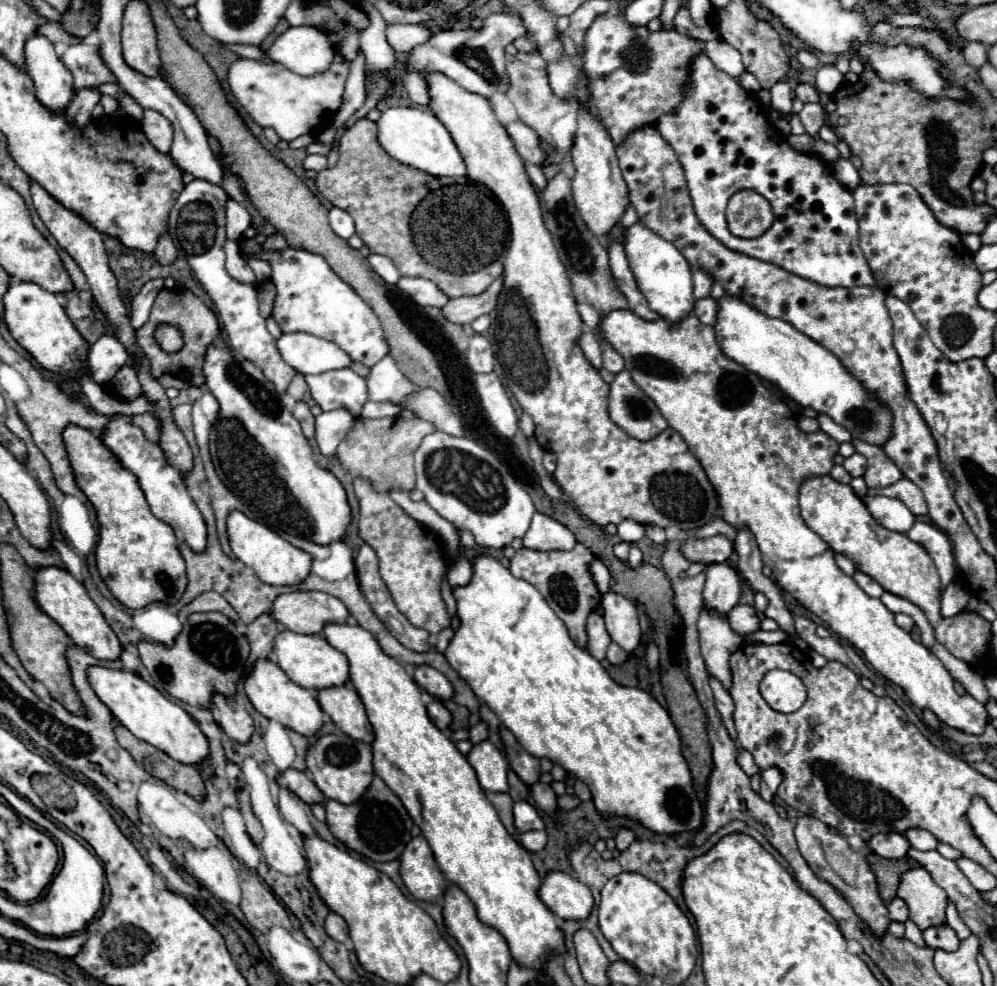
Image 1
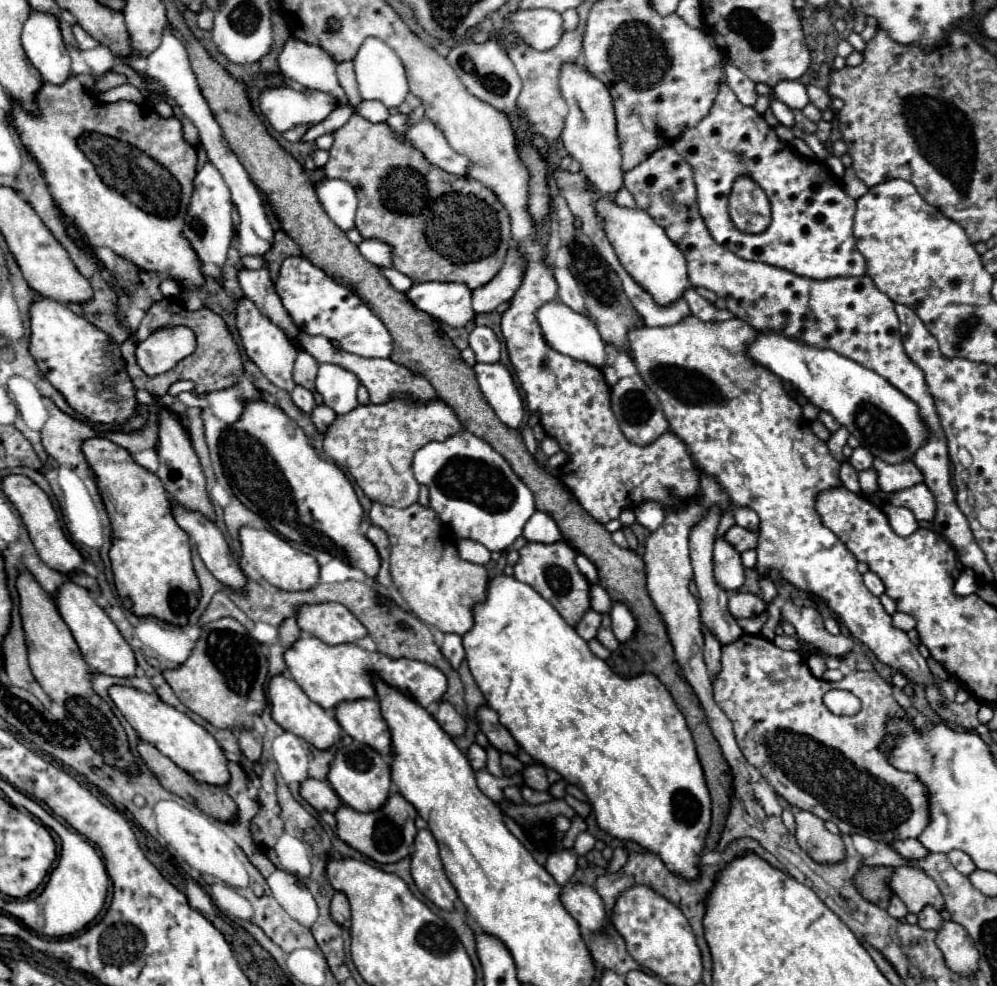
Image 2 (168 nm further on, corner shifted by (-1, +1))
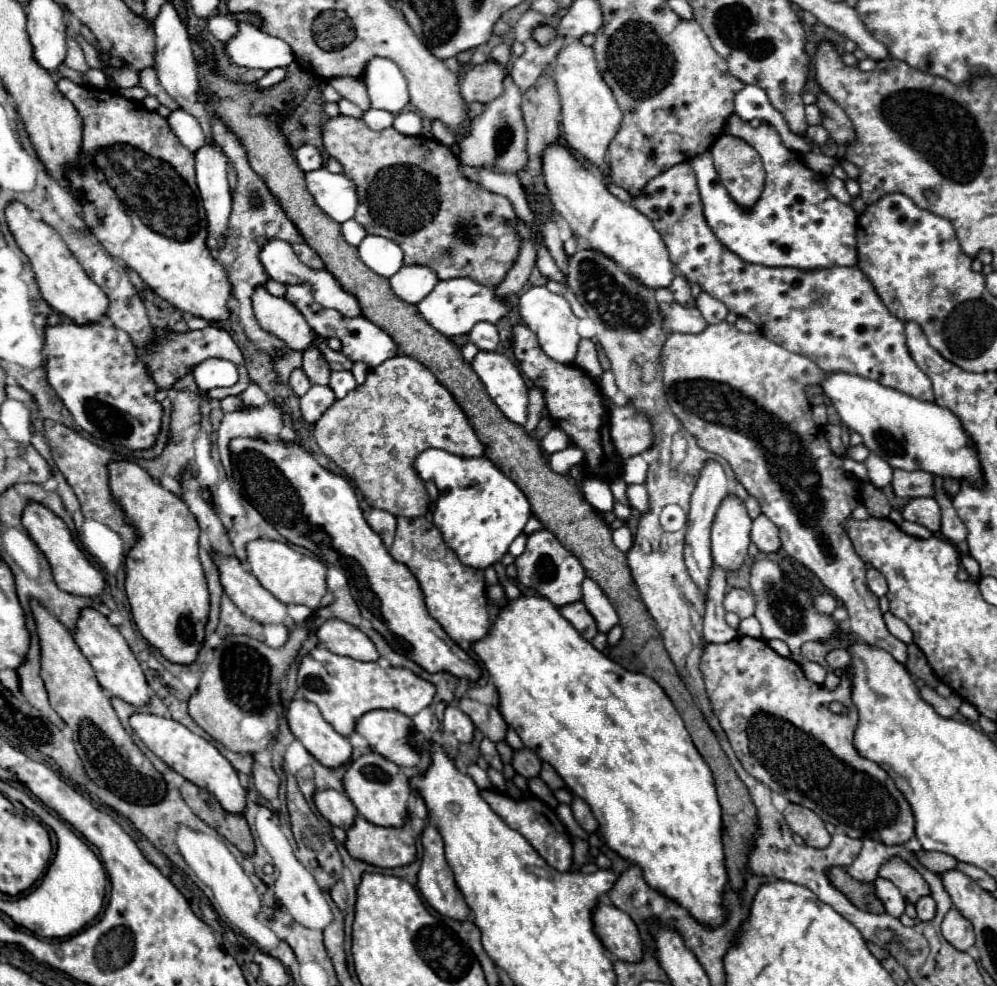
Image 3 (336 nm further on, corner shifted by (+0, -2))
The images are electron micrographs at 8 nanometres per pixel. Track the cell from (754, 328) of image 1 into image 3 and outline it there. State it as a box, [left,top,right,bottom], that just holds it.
[819,372,981,484]

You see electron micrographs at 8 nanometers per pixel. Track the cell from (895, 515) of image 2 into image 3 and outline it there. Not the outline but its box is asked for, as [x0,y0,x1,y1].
[899,520,933,538]

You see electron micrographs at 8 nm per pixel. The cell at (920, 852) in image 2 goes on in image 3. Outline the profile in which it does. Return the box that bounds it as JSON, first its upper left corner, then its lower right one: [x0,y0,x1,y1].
[915,850,957,874]

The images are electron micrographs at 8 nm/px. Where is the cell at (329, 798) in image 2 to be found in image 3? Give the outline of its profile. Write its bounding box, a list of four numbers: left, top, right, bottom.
[313,790,357,830]

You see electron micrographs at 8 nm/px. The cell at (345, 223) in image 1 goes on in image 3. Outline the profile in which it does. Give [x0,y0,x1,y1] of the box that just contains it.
[305,168,357,224]

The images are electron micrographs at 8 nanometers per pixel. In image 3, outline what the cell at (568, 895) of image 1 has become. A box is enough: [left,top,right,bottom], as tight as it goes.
[593,904,641,962]

